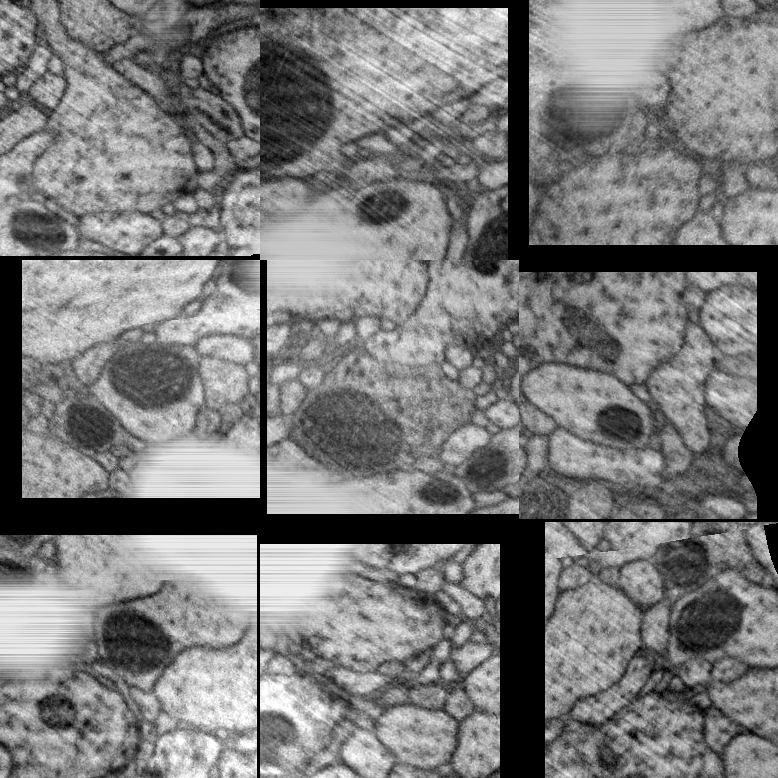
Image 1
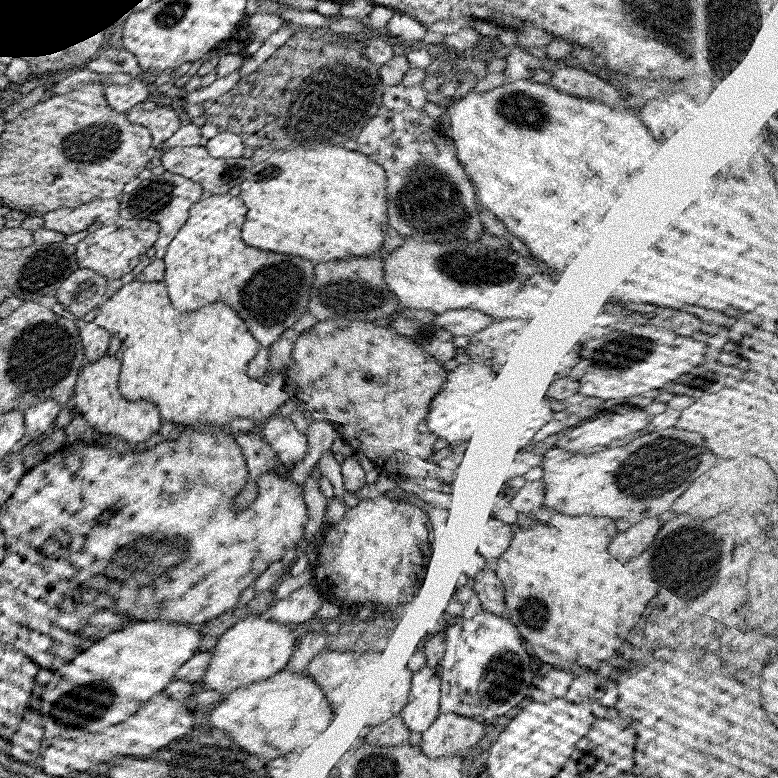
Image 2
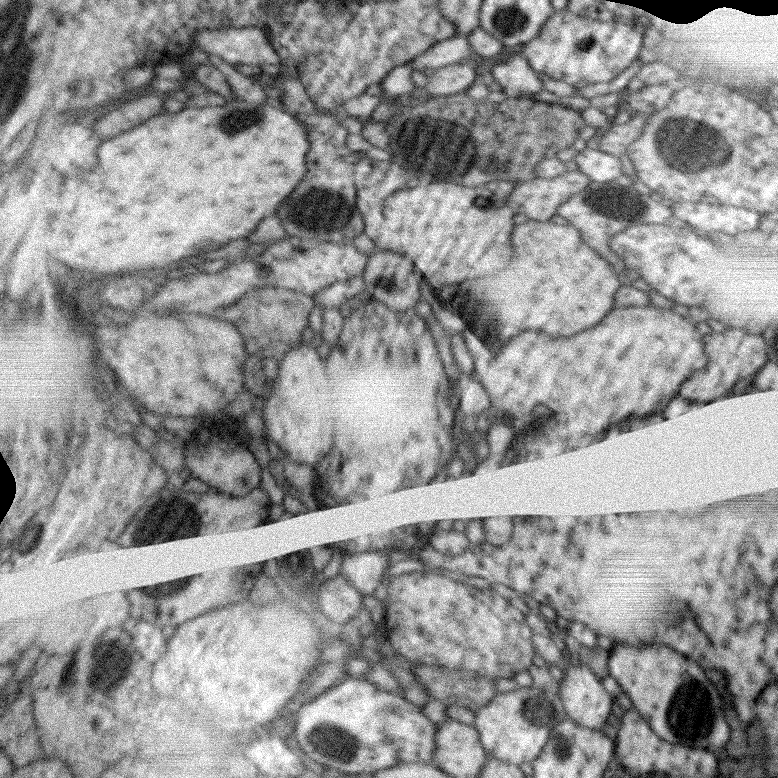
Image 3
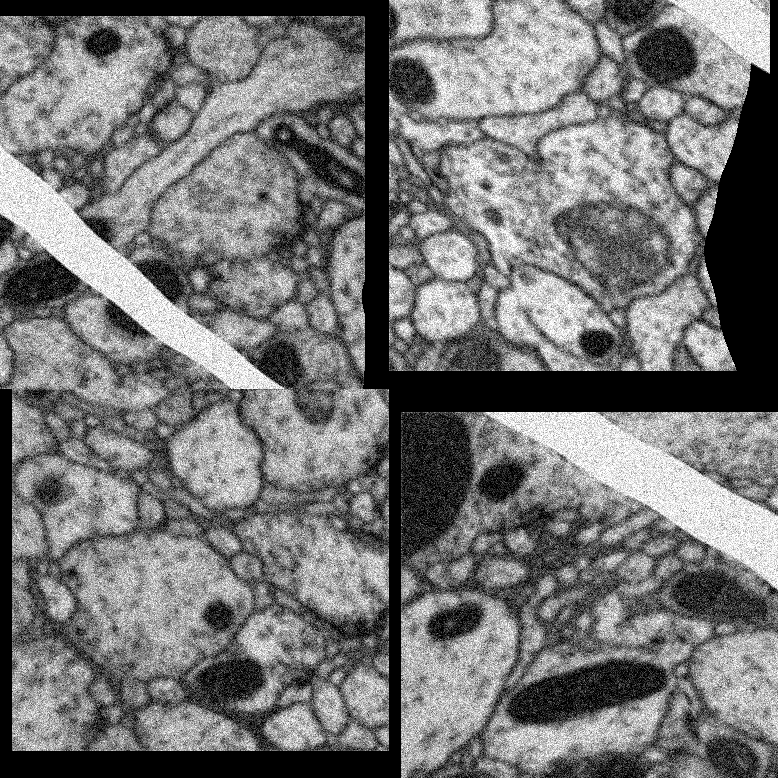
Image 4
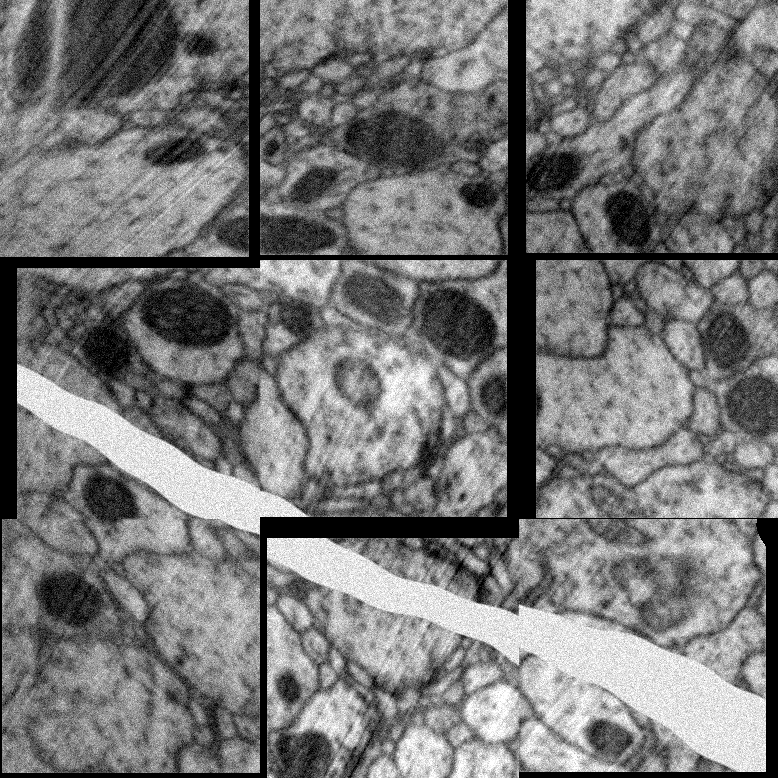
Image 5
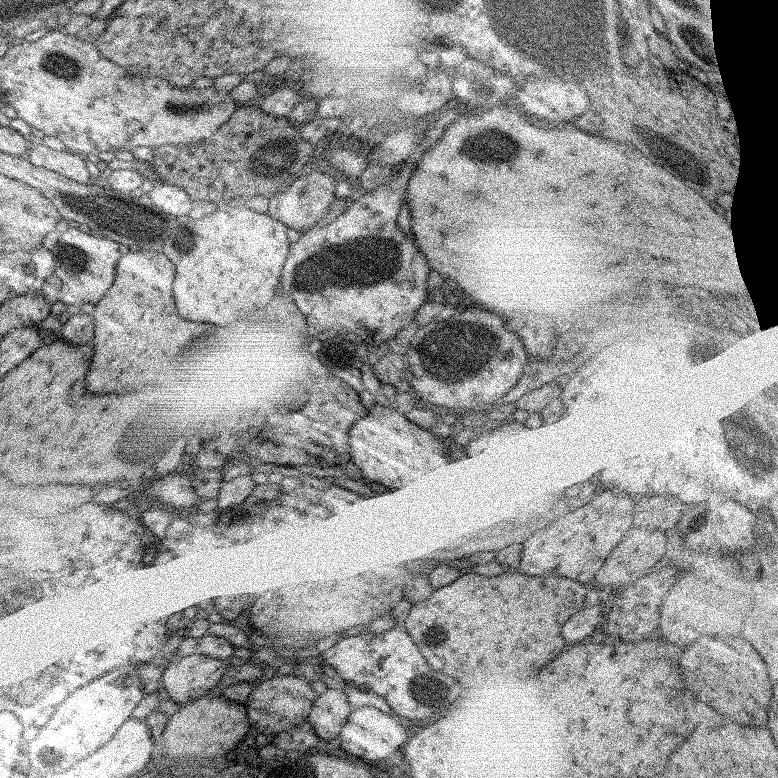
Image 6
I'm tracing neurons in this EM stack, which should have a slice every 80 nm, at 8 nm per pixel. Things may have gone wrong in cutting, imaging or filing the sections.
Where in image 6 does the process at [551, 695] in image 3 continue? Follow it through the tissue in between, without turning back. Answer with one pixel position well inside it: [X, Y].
[280, 703]

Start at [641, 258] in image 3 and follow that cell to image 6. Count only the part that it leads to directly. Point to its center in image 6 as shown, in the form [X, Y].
[28, 310]

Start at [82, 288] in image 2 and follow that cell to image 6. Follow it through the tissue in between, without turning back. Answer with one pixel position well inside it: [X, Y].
[16, 348]

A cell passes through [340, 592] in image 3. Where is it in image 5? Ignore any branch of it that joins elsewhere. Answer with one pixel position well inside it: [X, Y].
[297, 614]

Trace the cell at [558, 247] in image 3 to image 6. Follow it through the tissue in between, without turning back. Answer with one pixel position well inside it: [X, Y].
[137, 332]

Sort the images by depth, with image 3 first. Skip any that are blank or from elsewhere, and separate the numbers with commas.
3, 2, 1, 5, 4, 6

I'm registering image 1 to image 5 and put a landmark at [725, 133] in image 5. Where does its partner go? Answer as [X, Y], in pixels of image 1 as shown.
[127, 149]

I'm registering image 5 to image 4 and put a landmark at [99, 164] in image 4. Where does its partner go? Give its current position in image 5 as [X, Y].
[596, 90]

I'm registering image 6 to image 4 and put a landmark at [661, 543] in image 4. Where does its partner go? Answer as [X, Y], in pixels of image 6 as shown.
[312, 84]

